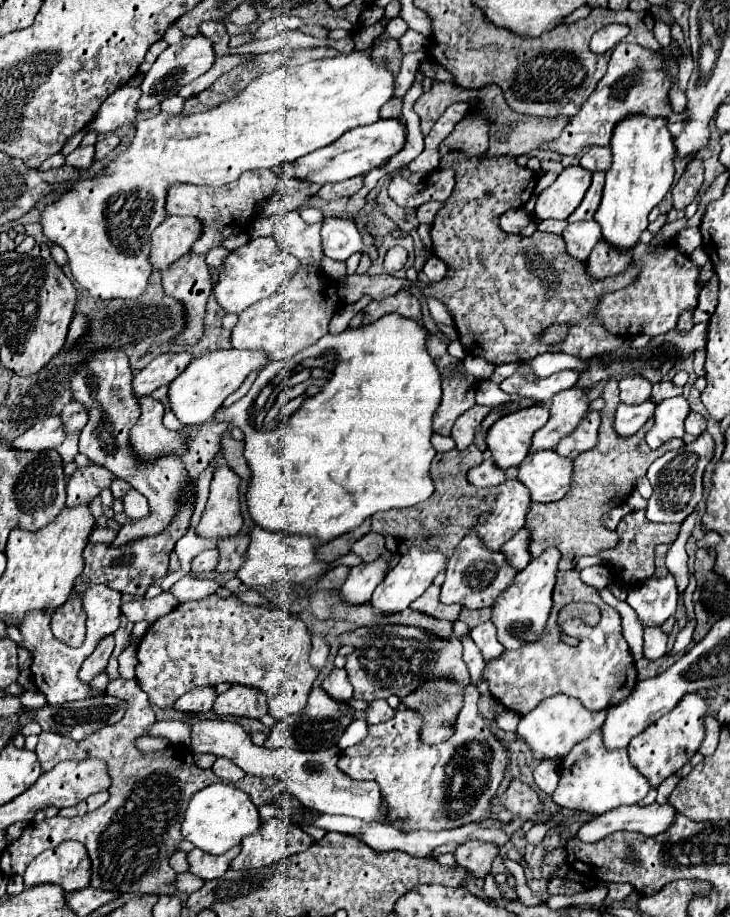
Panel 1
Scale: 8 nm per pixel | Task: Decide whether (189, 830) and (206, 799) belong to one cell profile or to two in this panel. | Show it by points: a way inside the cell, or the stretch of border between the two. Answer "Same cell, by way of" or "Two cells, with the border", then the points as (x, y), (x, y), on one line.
Same cell, by way of (194, 815)

